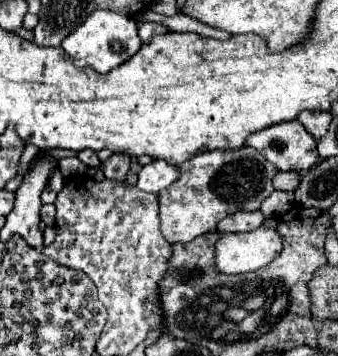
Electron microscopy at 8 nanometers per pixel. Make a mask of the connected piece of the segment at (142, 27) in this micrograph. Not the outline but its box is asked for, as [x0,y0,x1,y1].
[139,22,169,44]

